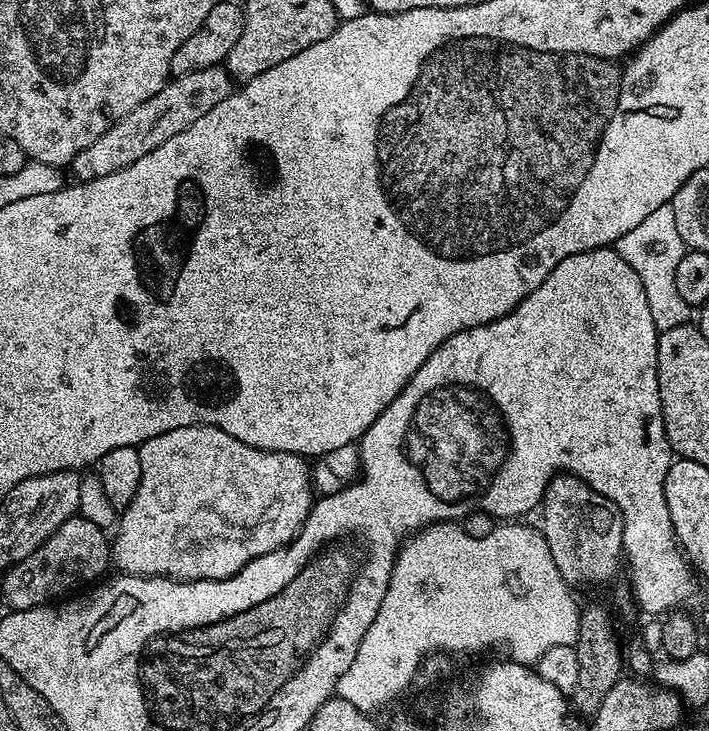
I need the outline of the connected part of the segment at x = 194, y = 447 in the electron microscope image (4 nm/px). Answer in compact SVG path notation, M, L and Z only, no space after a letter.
M191 424L178 430L170 430L166 434L158 434L158 438L150 438L145 444L139 445L140 461L142 462L142 478L138 482L132 501L119 513L115 525L116 540L111 541L110 556L121 573L129 576L170 576L174 580L221 580L230 578L242 570L254 558L262 554L270 554L282 545L289 544L298 534L298 530L306 522L314 503L312 496L312 476L308 473L309 461L298 454L289 452L271 452L258 450L254 446L246 446L246 442L238 442L226 430L218 430L209 424Z

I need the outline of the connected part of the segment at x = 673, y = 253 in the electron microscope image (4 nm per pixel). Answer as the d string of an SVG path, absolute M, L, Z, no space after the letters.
M671 203L658 206L658 210L654 210L654 214L646 214L646 218L642 218L642 222L638 222L638 226L634 226L634 230L630 230L630 234L622 234L622 238L616 241L614 247L616 253L622 258L626 258L630 270L634 270L634 274L638 274L638 278L642 278L642 290L646 290L646 302L650 306L650 315L654 317L657 333L674 330L674 326L689 323L690 305L682 302L682 294L678 294L678 285L674 279L674 274L678 271L678 262L682 262L684 257L686 245L682 234L678 234L678 222L674 222L674 210Z

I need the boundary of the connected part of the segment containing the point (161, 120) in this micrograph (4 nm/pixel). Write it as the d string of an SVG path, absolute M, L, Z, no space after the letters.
M218 64L206 70L194 70L190 74L169 79L168 83L162 86L162 90L154 94L154 98L146 98L142 106L134 106L134 110L130 110L130 114L114 122L114 126L110 126L110 130L106 130L102 138L90 142L86 150L79 152L72 159L70 171L80 182L114 174L130 166L130 162L138 162L142 154L150 154L150 150L158 150L162 142L174 138L174 134L186 130L186 126L190 126L193 122L198 122L202 114L214 110L214 106L218 106L218 102L222 102L222 98L226 98L233 91L234 78L227 67Z

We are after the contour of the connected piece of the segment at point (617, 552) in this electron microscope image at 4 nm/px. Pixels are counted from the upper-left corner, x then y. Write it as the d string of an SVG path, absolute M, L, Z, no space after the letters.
M557 474L544 491L543 512L542 531L546 546L550 546L550 558L554 558L554 566L558 566L558 574L569 588L596 588L615 578L616 567L622 564L624 523L610 498L598 494L577 476Z

